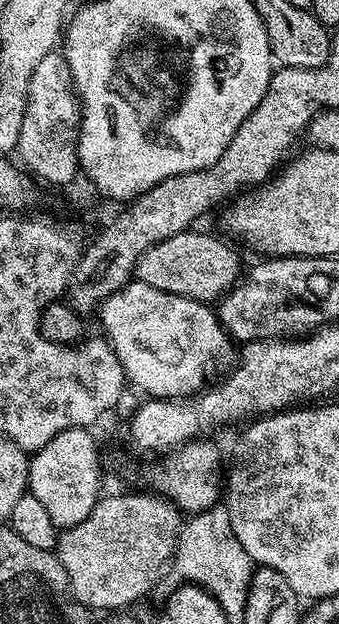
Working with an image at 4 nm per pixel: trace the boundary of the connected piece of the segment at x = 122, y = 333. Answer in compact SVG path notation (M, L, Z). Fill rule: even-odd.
M138 279L132 280L121 291L117 291L109 297L109 299L103 301L103 304L99 306L97 310L97 316L99 321L103 324L106 340L111 342L111 350L117 355L117 359L121 363L123 368L124 378L128 382L131 381L140 389L141 392L147 393L148 398L151 399L170 399L173 397L190 397L202 390L204 386L208 384L209 378L207 378L207 372L211 369L211 364L214 361L219 361L227 352L230 351L231 345L233 346L232 338L229 336L226 329L218 321L216 312L212 309L210 304L194 301L188 297L182 297L181 295L169 295L169 291L157 291L157 287L149 287L149 283L141 283Z

